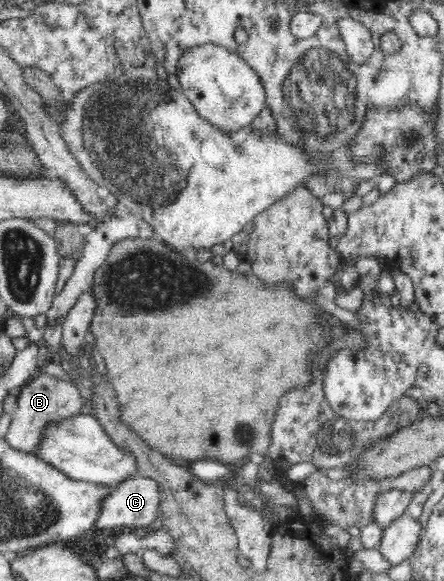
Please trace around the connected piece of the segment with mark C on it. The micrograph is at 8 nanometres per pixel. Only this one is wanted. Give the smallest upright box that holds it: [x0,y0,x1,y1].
[96,476,163,530]

